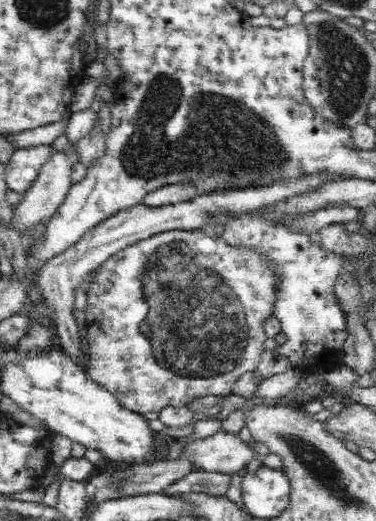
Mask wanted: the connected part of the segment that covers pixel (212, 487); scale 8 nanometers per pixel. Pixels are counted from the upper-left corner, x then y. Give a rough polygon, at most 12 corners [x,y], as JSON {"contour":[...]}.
{"contour":[[192,471],[169,486],[226,496],[232,472]]}

